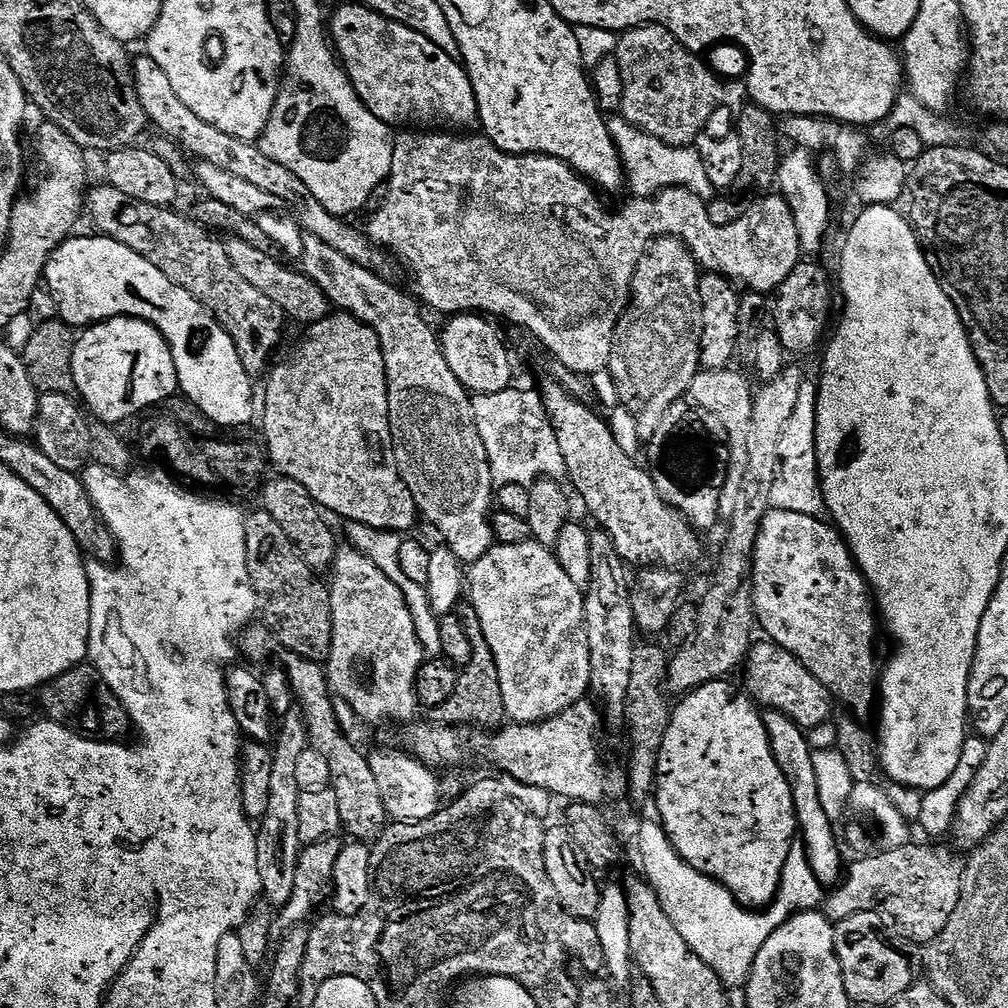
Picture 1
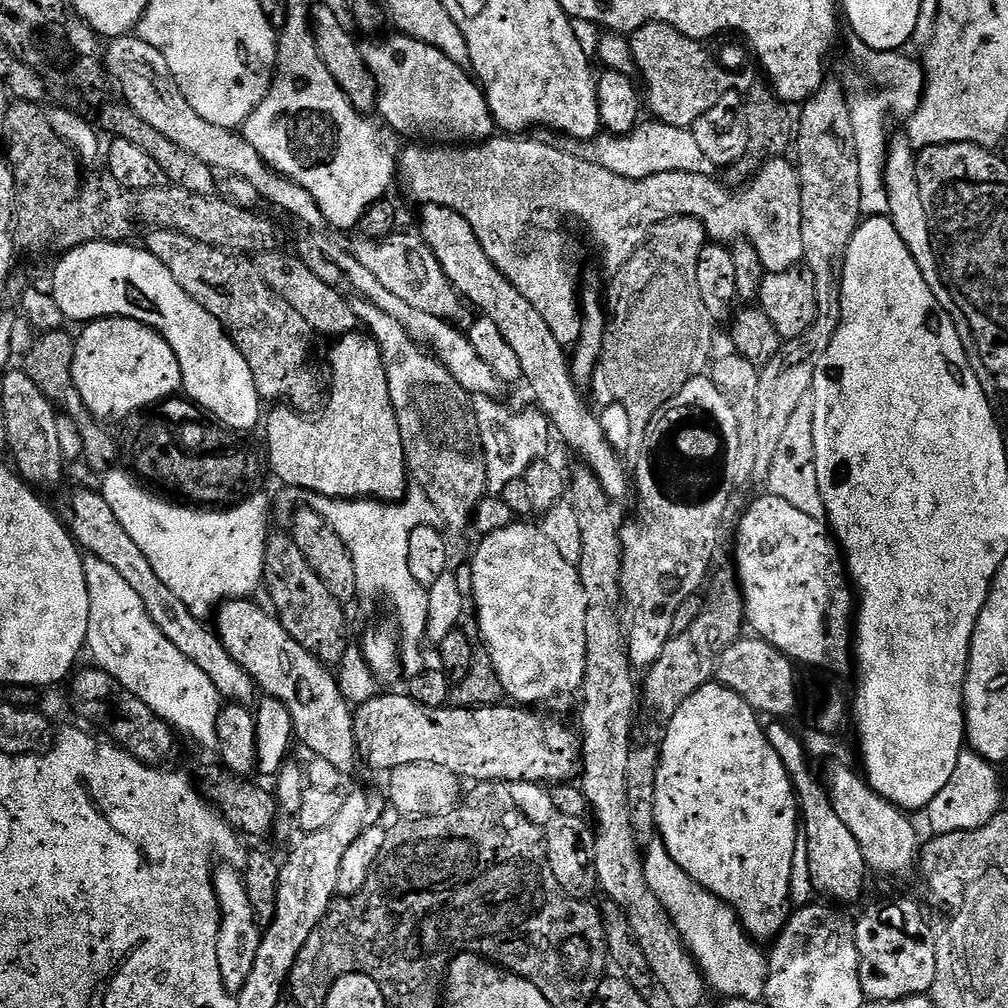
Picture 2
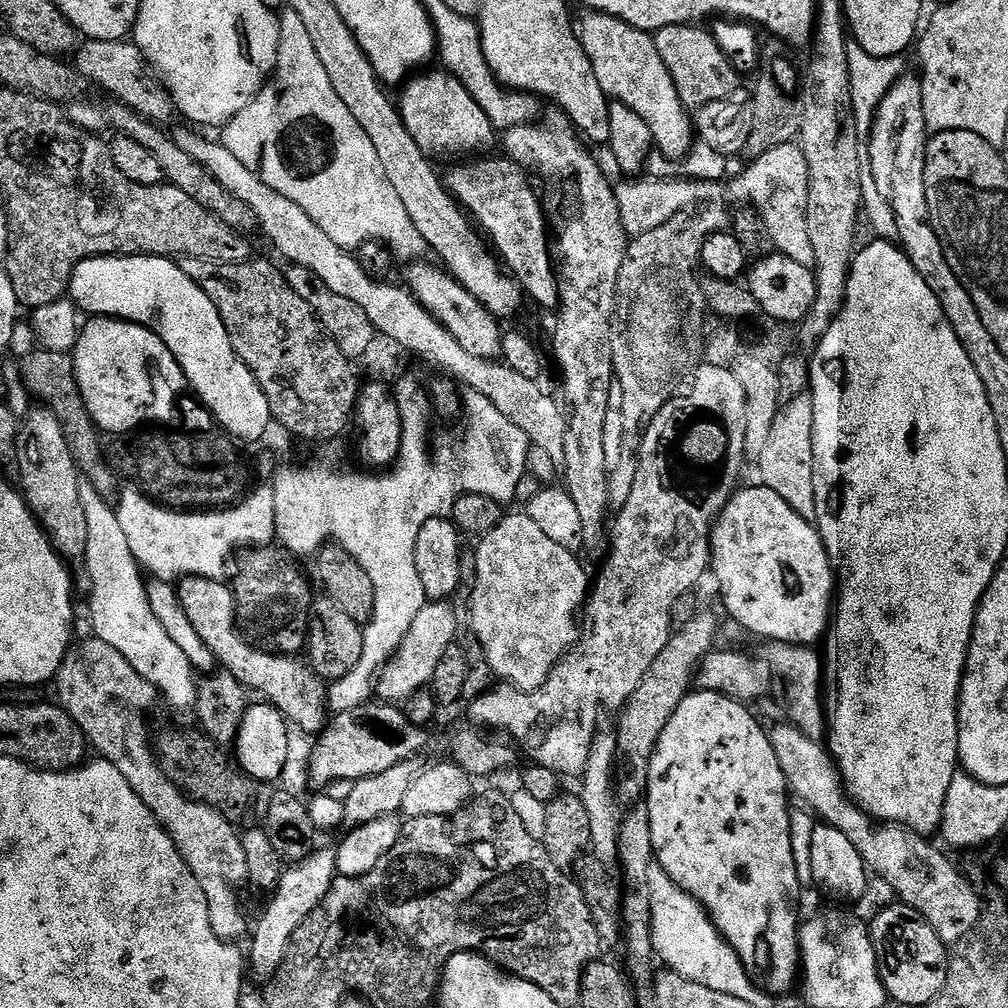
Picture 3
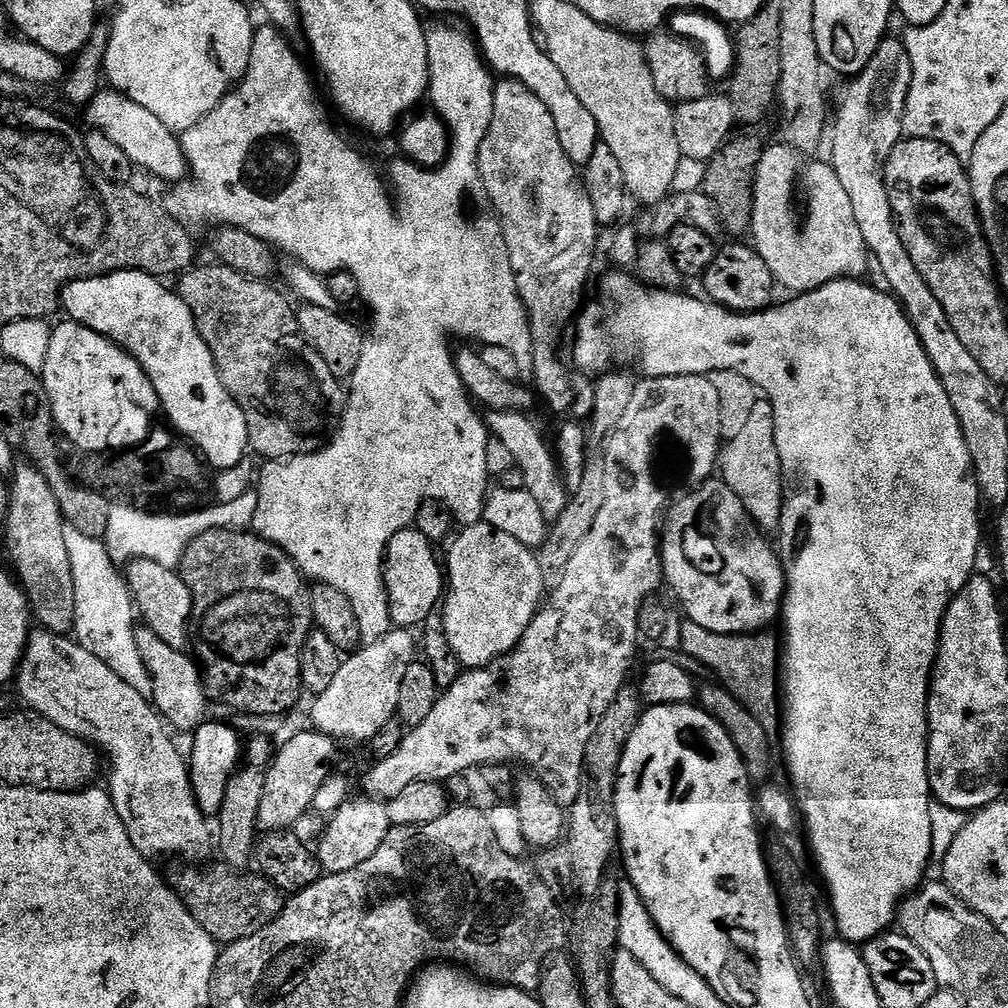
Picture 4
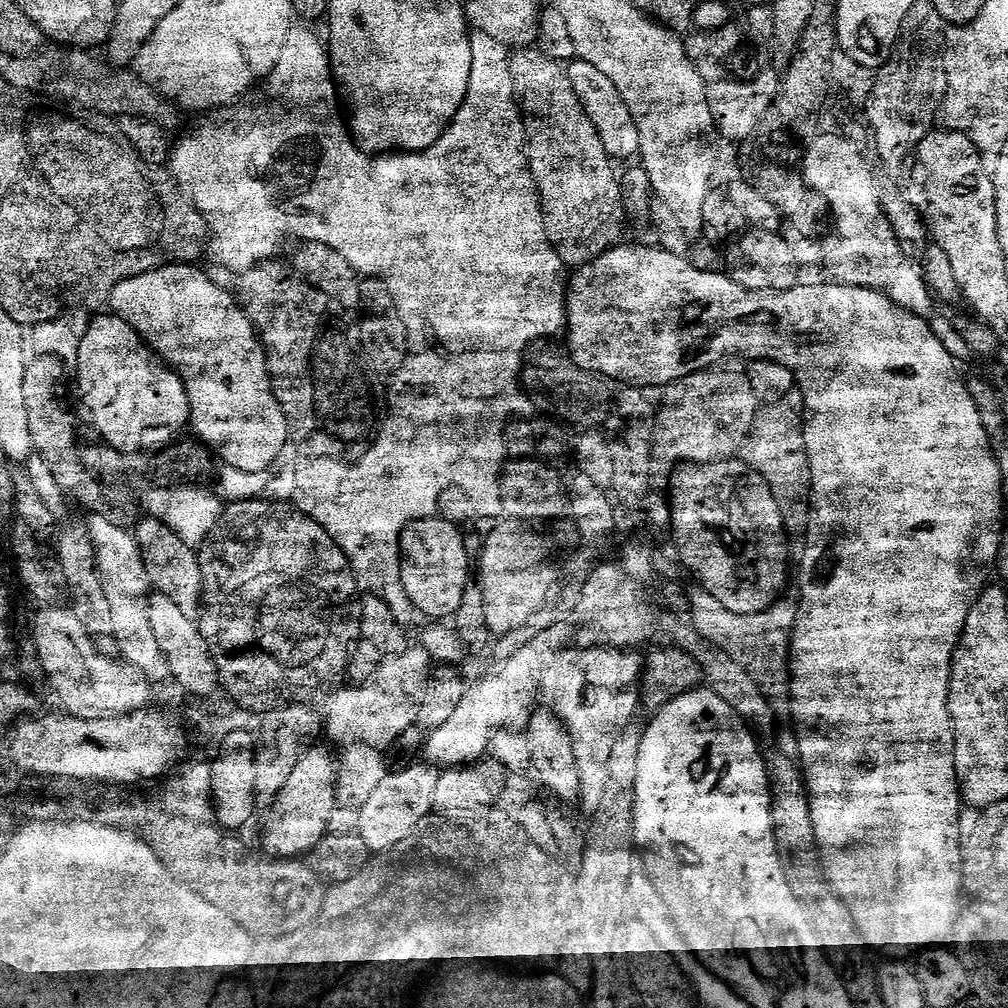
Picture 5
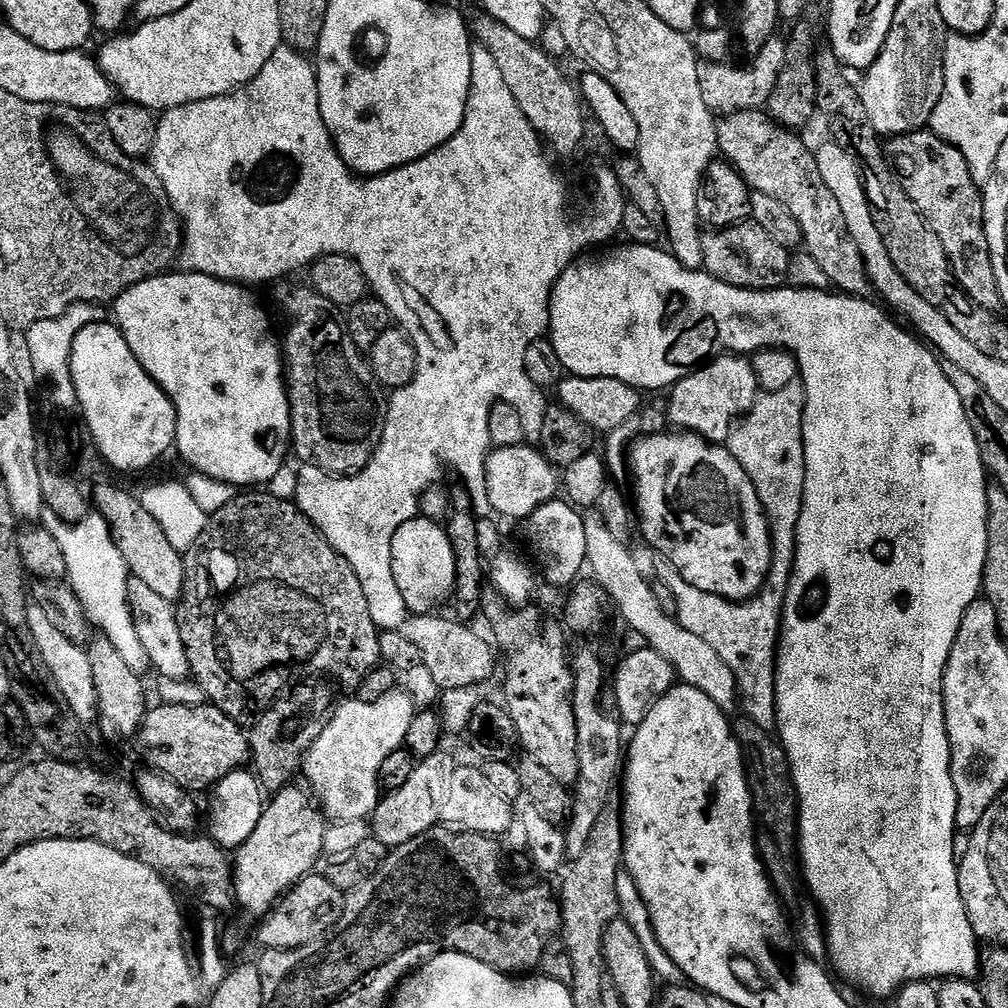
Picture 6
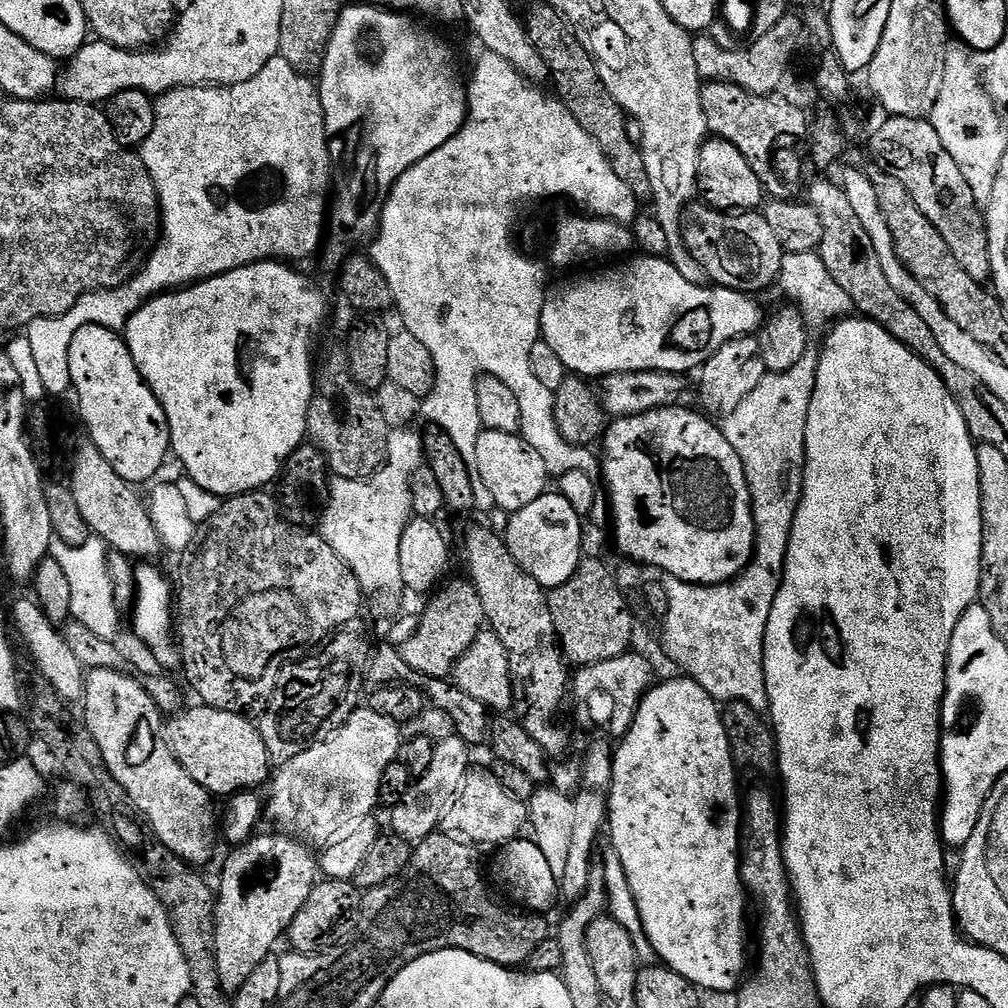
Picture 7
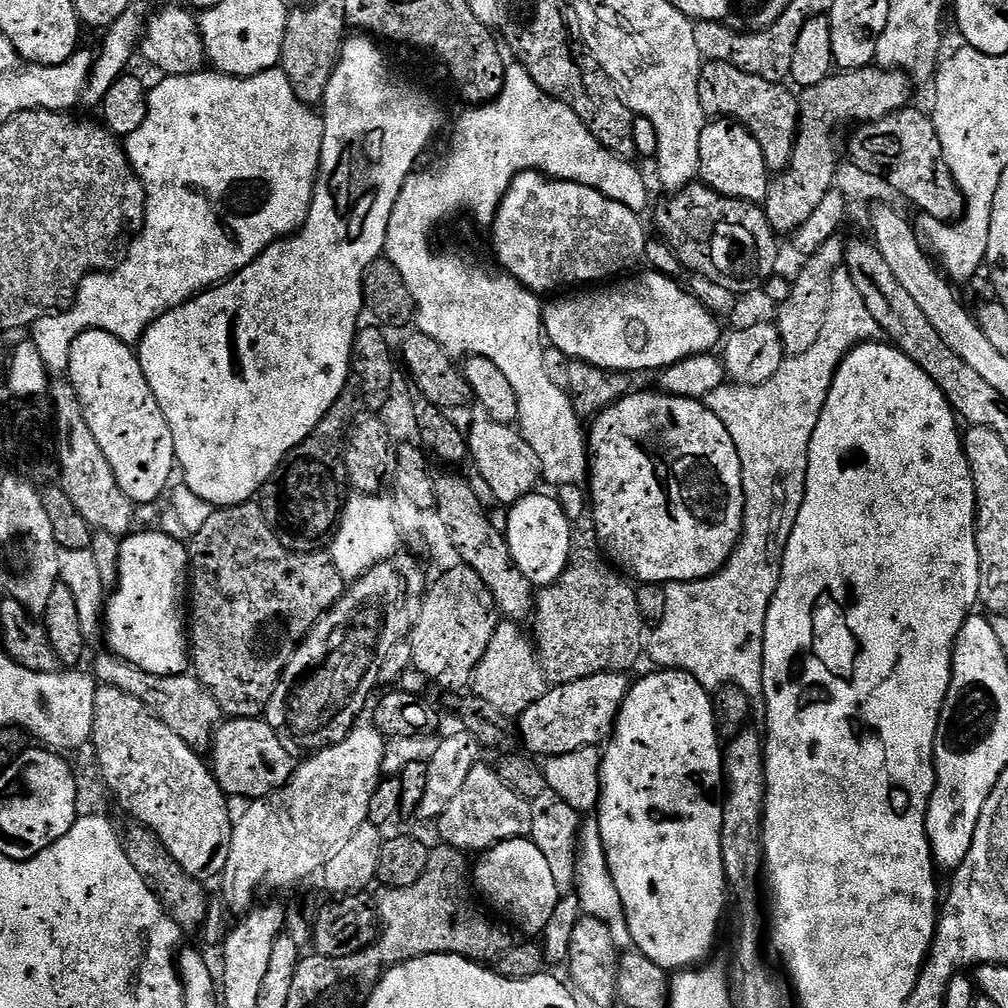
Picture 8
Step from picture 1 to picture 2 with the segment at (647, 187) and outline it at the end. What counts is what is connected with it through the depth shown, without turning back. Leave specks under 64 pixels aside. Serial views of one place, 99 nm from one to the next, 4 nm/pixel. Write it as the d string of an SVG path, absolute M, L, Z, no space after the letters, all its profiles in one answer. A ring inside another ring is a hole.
M640 122L628 135L601 134L594 140L575 140L573 136L556 134L550 143L566 154L574 154L574 158L582 158L586 162L594 162L610 174L618 174L622 178L641 180L654 174L670 174L685 172L686 174L702 174L715 177L718 166L706 158L706 154L698 146L692 131L678 126L651 122Z

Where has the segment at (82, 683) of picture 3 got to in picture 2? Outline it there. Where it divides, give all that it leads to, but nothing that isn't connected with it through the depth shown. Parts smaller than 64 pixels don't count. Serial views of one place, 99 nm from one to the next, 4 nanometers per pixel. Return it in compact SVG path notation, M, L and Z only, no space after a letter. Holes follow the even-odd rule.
M217 867L212 877L212 885L220 907L220 929L216 939L218 970L222 974L222 982L226 990L238 994L246 986L246 980L250 978L250 970L254 970L254 958L258 958L262 926L254 918L254 906L250 902L239 871Z

